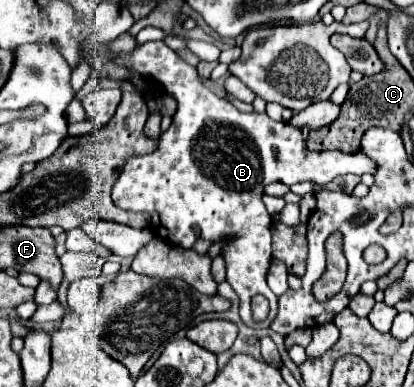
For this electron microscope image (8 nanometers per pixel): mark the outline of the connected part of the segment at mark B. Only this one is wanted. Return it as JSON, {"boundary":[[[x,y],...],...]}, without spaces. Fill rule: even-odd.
{"boundary":[[[144,42],[128,54],[99,52],[97,50],[92,68],[100,72],[101,63],[108,61],[126,66],[130,70],[136,70],[142,76],[150,76],[150,78],[158,80],[164,86],[164,90],[170,96],[174,96],[178,102],[178,110],[172,118],[172,126],[160,134],[158,150],[151,154],[144,154],[144,156],[130,156],[124,162],[122,170],[120,170],[120,178],[116,180],[116,184],[112,188],[112,200],[122,210],[152,214],[154,224],[156,224],[156,226],[152,226],[154,234],[158,234],[163,240],[168,240],[170,244],[180,246],[184,250],[190,250],[198,236],[204,240],[222,240],[224,236],[234,234],[236,240],[228,248],[224,248],[224,260],[226,260],[226,270],[228,270],[226,280],[230,282],[230,286],[236,290],[236,294],[240,298],[242,322],[250,328],[268,328],[272,322],[272,316],[276,316],[276,296],[272,294],[272,290],[266,284],[266,274],[268,274],[268,268],[272,262],[272,250],[270,250],[272,218],[266,212],[264,202],[262,202],[264,186],[272,184],[272,182],[284,182],[290,186],[296,182],[312,182],[312,184],[324,186],[342,174],[358,174],[358,176],[374,174],[378,170],[378,164],[362,152],[346,154],[340,150],[324,150],[324,152],[308,150],[304,144],[302,132],[298,128],[294,128],[286,122],[276,122],[276,120],[268,118],[266,114],[256,114],[256,112],[244,114],[244,112],[236,110],[232,104],[220,100],[210,90],[206,90],[198,80],[196,68],[186,64],[164,42]],[[272,148],[278,148],[278,152],[280,152],[278,158],[274,158]],[[194,226],[200,228],[200,234],[194,232]],[[256,294],[266,296],[270,302],[270,310],[272,310],[272,316],[266,316],[266,320],[262,320],[262,322],[256,322],[250,312],[250,300]]]}

